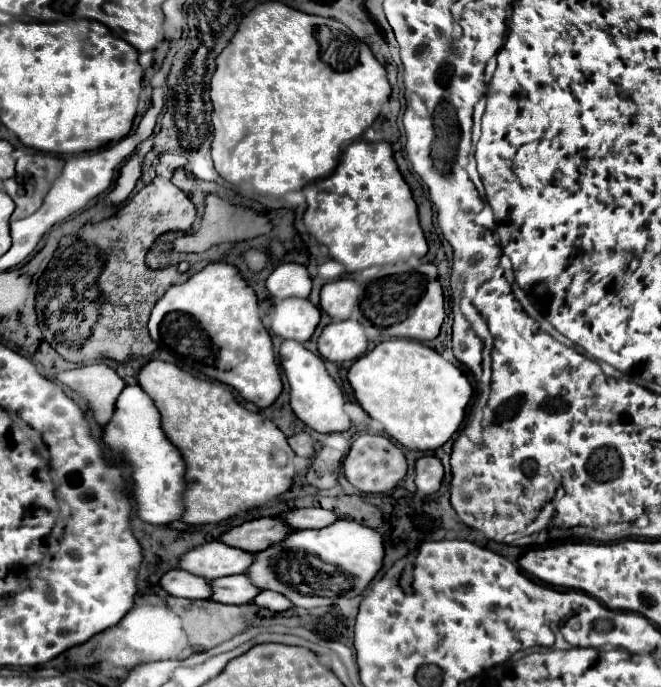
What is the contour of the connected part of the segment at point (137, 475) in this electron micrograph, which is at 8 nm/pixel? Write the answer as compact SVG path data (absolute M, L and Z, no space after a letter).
M127 386L117 400L117 412L107 424L103 442L115 450L127 466L131 466L131 492L137 500L137 514L143 522L155 526L169 526L181 520L185 506L185 462L181 452L167 440L161 428L161 414L157 412L155 402L145 396L145 390L139 386Z

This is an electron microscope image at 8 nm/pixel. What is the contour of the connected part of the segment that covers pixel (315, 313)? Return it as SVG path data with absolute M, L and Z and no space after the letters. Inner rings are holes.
M289 298L275 306L271 330L285 340L291 338L297 342L307 342L315 334L319 318L319 308L309 300Z

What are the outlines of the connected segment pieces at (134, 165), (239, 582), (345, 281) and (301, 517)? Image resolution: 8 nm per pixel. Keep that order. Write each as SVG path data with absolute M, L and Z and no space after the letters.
M139 150L135 156L131 156L125 162L125 166L121 168L121 174L117 178L117 186L109 194L109 204L119 204L119 202L123 202L131 194L131 190L135 188L137 178L141 176L143 158L145 158L145 150Z
M227 576L221 580L213 580L213 600L223 604L249 604L261 592L249 576Z
M339 278L329 282L321 290L321 308L333 320L347 320L357 304L359 284L351 278Z
M295 508L291 512L285 512L285 516L289 516L289 524L297 524L297 530L325 528L339 520L335 512L323 508Z

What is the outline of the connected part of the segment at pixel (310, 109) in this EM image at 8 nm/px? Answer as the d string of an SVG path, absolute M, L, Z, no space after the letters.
M263 2L263 4L255 6L245 16L245 20L241 20L237 32L233 34L229 44L223 48L223 52L217 56L217 68L213 72L211 88L209 88L209 96L211 96L211 104L213 104L211 122L213 122L213 130L215 130L213 144L211 144L211 156L213 156L213 162L215 162L215 170L227 182L231 182L231 184L251 184L253 190L257 194L263 194L263 196L281 198L283 194L287 194L291 190L301 190L305 184L309 184L313 180L319 180L319 178L325 178L333 172L333 168L337 166L339 152L345 146L345 142L361 138L363 130L369 128L373 124L373 120L379 116L381 104L389 98L389 94L391 94L391 86L387 82L385 68L375 60L369 46L365 42L361 42L345 24L341 24L337 20L331 20L331 18L311 16L311 14L293 10L293 8L289 8L287 4L281 4L281 2Z

